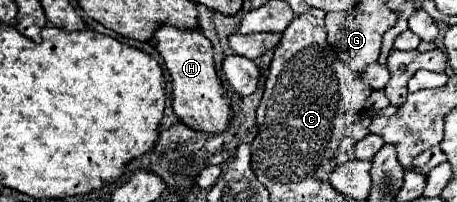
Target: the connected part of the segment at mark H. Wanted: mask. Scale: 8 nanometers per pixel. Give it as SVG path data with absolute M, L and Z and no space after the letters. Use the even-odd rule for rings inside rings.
M158 25L158 29L152 35L152 43L156 51L162 55L172 79L172 107L176 117L184 125L198 131L224 131L230 119L230 99L214 69L212 43L196 29L178 29L172 25Z

